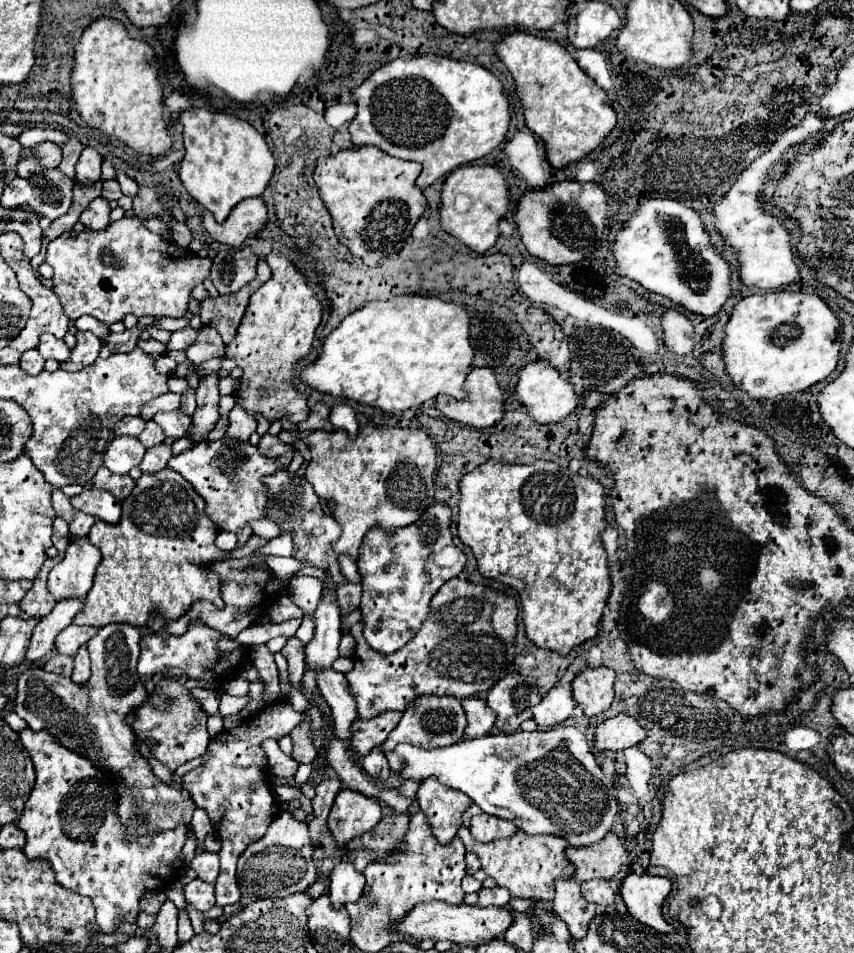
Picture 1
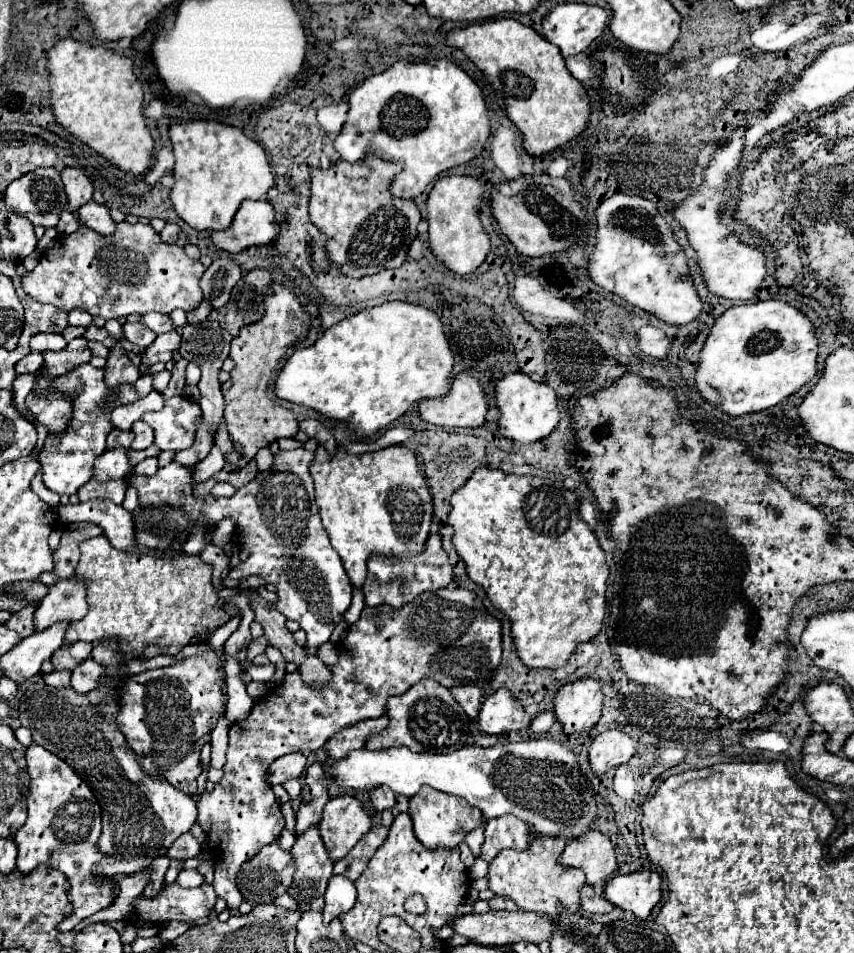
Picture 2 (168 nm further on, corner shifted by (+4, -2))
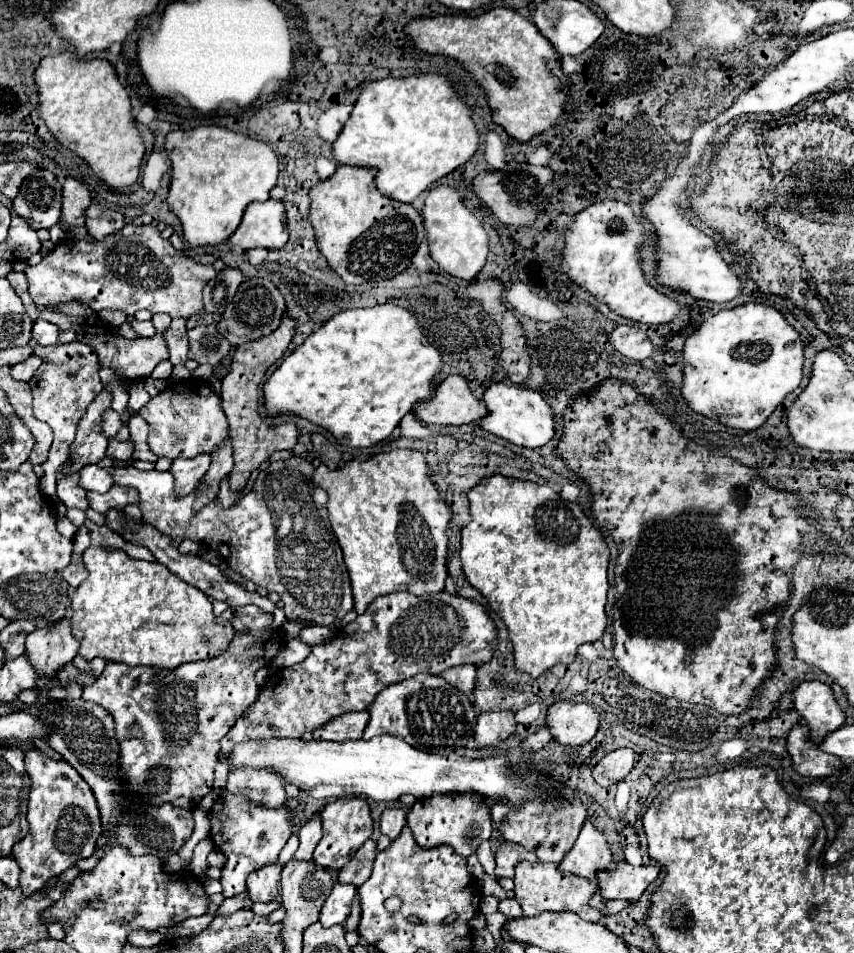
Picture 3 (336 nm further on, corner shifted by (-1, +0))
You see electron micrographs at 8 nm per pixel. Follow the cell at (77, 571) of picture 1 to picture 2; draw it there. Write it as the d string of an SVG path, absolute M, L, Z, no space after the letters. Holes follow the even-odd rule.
M71 576L69 580L59 580L57 584L49 586L49 594L35 610L35 620L33 620L37 624L35 630L41 632L57 622L73 624L81 620L87 612L85 588L81 586L83 584L79 584L75 576Z

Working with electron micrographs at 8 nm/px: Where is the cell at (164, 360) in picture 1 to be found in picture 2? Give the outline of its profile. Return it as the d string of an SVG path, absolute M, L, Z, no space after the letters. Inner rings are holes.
M151 374L141 376L141 378L135 382L135 386L137 386L137 396L139 396L139 398L147 396L147 394L153 390L153 378L151 378Z

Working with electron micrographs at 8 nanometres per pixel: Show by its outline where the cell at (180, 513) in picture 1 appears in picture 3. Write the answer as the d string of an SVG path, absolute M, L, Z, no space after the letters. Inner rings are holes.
M90 546L84 552L84 566L88 578L76 588L72 598L72 628L80 642L80 656L92 660L96 656L108 658L112 662L124 662L128 666L158 666L160 670L174 670L184 662L206 660L222 654L228 646L234 630L232 626L220 626L212 612L212 602L202 590L182 582L176 574L166 570L158 562L134 560L124 550Z

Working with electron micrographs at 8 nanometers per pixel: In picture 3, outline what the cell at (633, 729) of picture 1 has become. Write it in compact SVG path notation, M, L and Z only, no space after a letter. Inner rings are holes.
M616 748L616 750L608 752L592 768L592 776L600 786L608 788L608 786L624 780L626 774L632 770L632 764L634 764L634 750L632 748Z

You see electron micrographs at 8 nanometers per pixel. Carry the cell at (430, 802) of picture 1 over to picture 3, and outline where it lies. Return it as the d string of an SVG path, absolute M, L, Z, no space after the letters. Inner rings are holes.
M474 792L432 794L428 798L418 798L408 812L408 826L410 826L418 846L436 848L436 846L448 844L462 856L474 854L478 844L488 840L492 834L492 820L490 820L488 802L486 802L486 798L482 798Z

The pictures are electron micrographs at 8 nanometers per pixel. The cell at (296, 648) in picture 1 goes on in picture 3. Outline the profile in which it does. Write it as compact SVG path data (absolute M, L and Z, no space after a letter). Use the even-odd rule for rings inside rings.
M316 812L316 814L298 830L298 836L300 836L300 846L298 846L296 854L294 854L294 858L298 858L298 860L312 858L314 846L320 842L320 836L322 836L320 812Z

